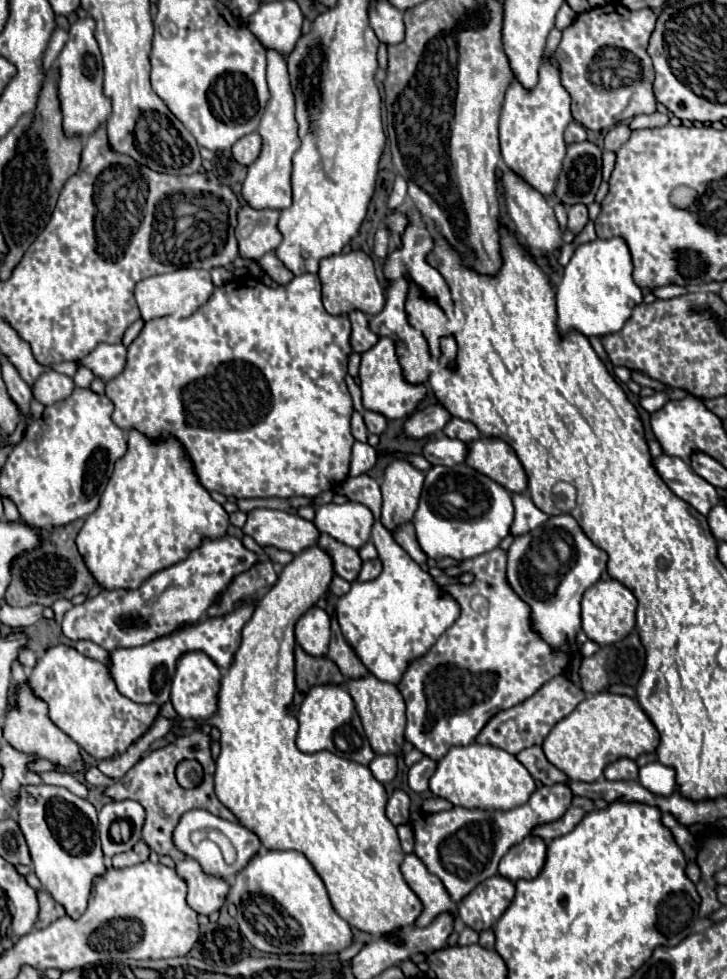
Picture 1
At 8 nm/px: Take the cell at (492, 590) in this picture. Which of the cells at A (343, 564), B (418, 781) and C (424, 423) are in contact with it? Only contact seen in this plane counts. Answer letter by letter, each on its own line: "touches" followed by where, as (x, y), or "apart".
A: apart
B: touches (430, 758)
C: apart

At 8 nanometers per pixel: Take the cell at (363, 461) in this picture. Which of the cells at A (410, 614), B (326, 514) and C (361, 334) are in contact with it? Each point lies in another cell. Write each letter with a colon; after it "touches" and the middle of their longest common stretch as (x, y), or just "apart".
A: touches (359, 475)
B: apart
C: apart

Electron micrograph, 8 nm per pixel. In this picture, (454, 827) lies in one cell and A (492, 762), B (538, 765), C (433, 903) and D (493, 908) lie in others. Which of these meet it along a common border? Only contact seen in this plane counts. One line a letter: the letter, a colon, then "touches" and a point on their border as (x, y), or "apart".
A: touches (496, 809)
B: touches (555, 783)
C: touches (437, 876)
D: touches (476, 886)

